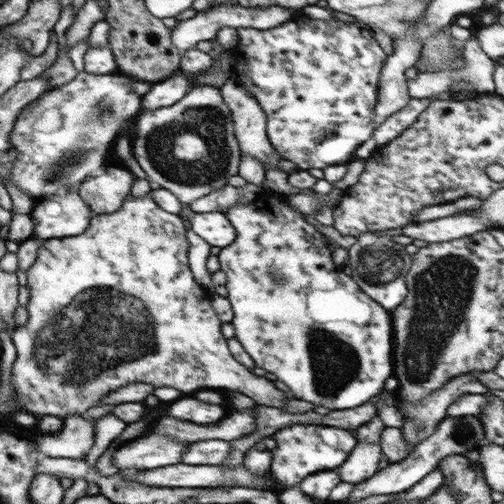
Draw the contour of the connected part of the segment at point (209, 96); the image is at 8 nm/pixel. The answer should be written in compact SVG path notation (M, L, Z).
M193 87L176 104L146 110L135 117L134 122L136 138L130 144L134 158L146 172L149 182L170 191L180 202L189 205L193 200L210 194L210 191L222 188L231 176L238 175L241 150L234 134L229 106L224 102L219 88Z

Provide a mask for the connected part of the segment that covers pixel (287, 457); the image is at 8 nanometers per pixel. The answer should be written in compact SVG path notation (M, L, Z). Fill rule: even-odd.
M294 424L278 430L272 438L278 447L271 451L273 462L270 463L268 475L284 488L296 486L314 472L337 469L349 457L357 442L348 430L314 424Z

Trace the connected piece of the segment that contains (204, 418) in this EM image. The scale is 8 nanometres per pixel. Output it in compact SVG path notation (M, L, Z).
M182 398L182 400L176 400L168 406L166 416L180 418L180 420L190 420L196 425L205 426L213 424L212 416L214 416L214 422L218 422L224 416L224 410L220 406L204 404L204 402L194 400L194 398Z

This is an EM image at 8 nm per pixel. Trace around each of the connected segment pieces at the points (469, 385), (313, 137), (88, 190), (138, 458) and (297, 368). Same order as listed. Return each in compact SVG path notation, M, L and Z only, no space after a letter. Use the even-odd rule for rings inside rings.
M472 374L460 375L446 382L438 392L430 394L428 398L424 398L418 406L406 406L403 410L406 412L405 418L411 418L414 423L418 423L420 429L422 429L421 437L426 437L430 435L437 427L437 424L447 416L450 405L464 394L489 394L489 389L484 387L482 382L478 382L478 379Z
M300 20L300 22L288 21L269 30L257 30L254 28L238 28L238 44L230 49L234 56L234 68L232 70L231 81L245 89L258 101L259 107L267 116L267 135L272 146L282 155L282 159L290 160L297 165L297 170L324 169L326 166L335 166L336 164L348 164L355 157L358 146L368 139L372 138L372 133L377 127L375 121L375 108L378 100L379 80L381 70L387 59L386 53L380 47L380 44L368 26L359 22L344 23L337 20Z
M106 168L104 174L96 177L88 177L78 188L82 200L90 210L98 214L108 214L117 211L130 195L130 188L136 177L128 170L120 168Z
M142 436L122 444L112 452L116 468L152 470L180 463L182 453L192 443L182 443L162 436Z
M286 195L261 196L246 204L231 206L224 214L232 223L237 235L234 242L221 249L217 257L220 270L226 273L225 287L228 291L228 300L233 308L231 325L235 328L235 337L254 360L255 366L268 372L269 377L284 382L288 390L292 391L294 399L312 403L316 407L320 406L329 411L356 408L385 391L384 384L388 378L393 377L394 373L393 318L390 311L382 308L354 282L351 275L346 275L342 267L334 265L328 239L314 225L306 222L302 212L294 210L289 205Z

